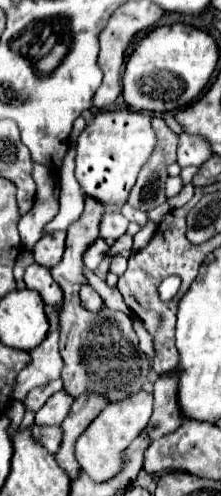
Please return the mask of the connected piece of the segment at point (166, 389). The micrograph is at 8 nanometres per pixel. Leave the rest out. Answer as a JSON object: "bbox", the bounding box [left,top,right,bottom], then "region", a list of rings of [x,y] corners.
{"bbox":[142,380,182,440],"region":[[[156,380],[154,384],[154,412],[142,434],[150,440],[158,440],[164,434],[174,432],[182,424],[182,416],[178,416],[176,402],[176,384],[174,380]]]}

